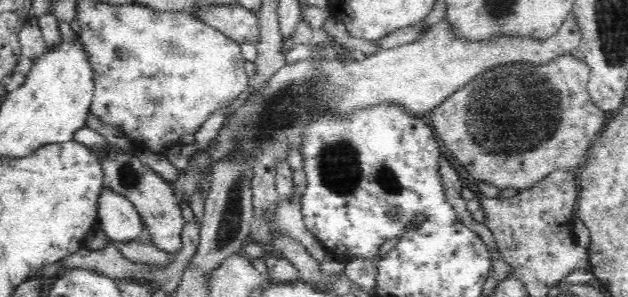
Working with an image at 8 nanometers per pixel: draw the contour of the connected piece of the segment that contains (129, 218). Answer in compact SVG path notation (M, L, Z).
M107 186L99 195L97 226L117 244L133 240L146 241L146 233L135 207Z

